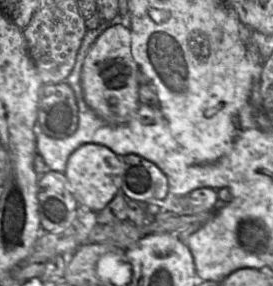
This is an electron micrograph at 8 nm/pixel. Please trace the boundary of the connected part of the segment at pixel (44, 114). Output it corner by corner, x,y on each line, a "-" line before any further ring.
68,83
43,85
38,103
41,131
52,138
67,138
76,131
78,122
76,97

